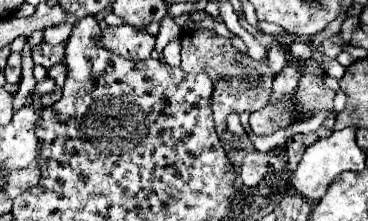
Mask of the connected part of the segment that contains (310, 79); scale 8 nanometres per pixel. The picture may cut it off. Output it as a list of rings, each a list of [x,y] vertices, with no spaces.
[[[274,34],[274,40],[286,50],[286,62],[292,62],[298,66],[300,82],[294,92],[294,104],[296,104],[296,120],[310,120],[318,112],[334,112],[332,100],[334,90],[328,90],[324,86],[324,70],[318,66],[314,58],[300,60],[290,52],[290,46],[296,42],[290,34]]]

